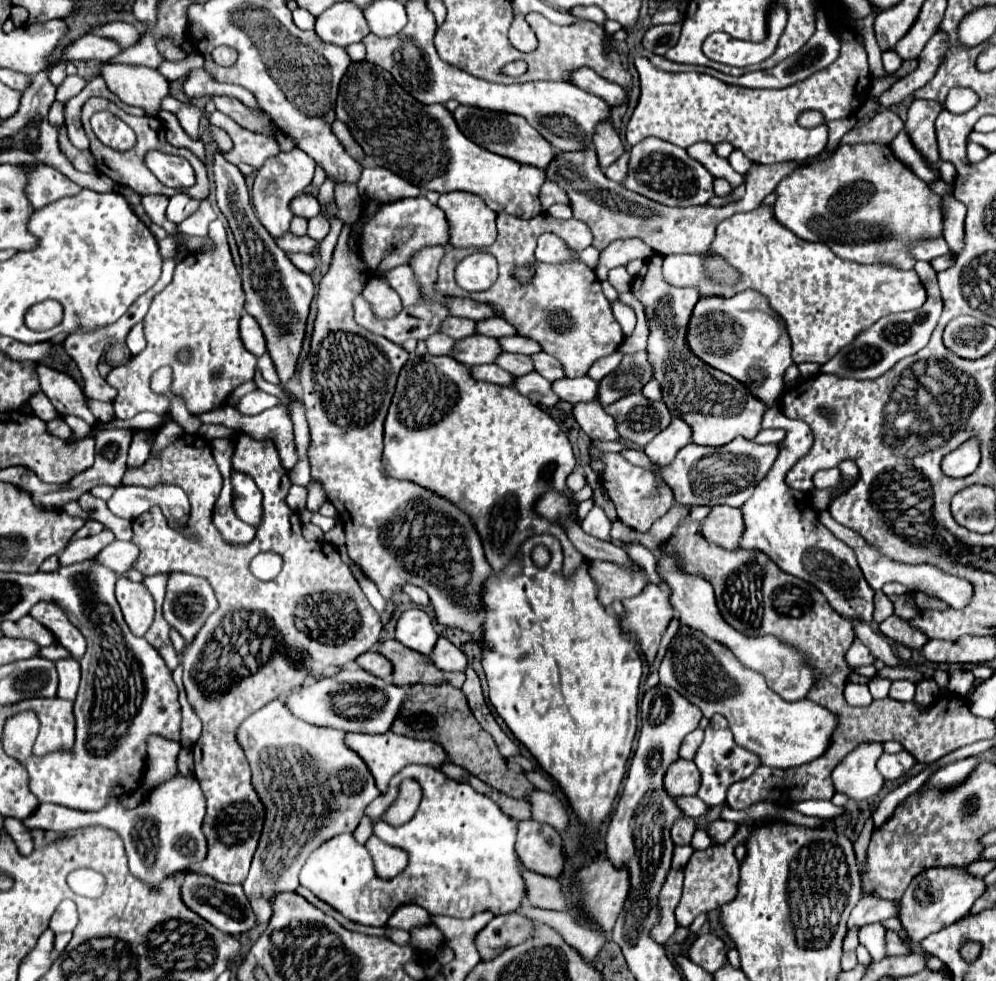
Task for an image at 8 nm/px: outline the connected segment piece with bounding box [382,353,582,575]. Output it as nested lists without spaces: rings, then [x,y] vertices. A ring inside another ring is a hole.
[[[412,353],[410,359],[406,361],[406,365],[402,367],[400,371],[400,377],[398,377],[398,385],[396,385],[396,391],[394,391],[394,397],[392,397],[392,403],[390,403],[390,409],[388,409],[388,415],[386,415],[386,421],[384,421],[384,453],[382,453],[382,465],[386,469],[386,473],[394,479],[408,479],[408,481],[414,481],[426,489],[434,489],[434,493],[438,493],[440,497],[446,497],[448,501],[454,501],[460,509],[464,509],[472,521],[474,521],[474,527],[478,529],[480,537],[482,537],[482,545],[484,545],[484,551],[486,551],[486,559],[488,563],[492,565],[492,571],[494,573],[500,573],[506,563],[514,557],[514,553],[518,551],[518,547],[522,545],[522,541],[526,541],[526,537],[532,537],[536,533],[548,533],[552,534],[561,544],[562,553],[564,553],[564,573],[566,575],[572,575],[576,565],[580,565],[582,561],[582,553],[570,543],[570,539],[566,537],[566,531],[560,527],[560,525],[554,525],[542,517],[538,517],[534,513],[534,501],[546,493],[548,489],[558,489],[558,491],[566,491],[570,493],[570,489],[566,487],[566,477],[572,473],[574,465],[576,465],[576,459],[574,459],[574,451],[572,451],[572,445],[566,437],[566,433],[560,429],[560,425],[546,413],[542,411],[538,405],[530,403],[528,397],[520,395],[514,387],[504,387],[504,385],[494,385],[494,383],[486,383],[486,381],[478,381],[472,377],[470,373],[470,367],[456,361],[454,357],[434,357],[434,355],[416,355]]]

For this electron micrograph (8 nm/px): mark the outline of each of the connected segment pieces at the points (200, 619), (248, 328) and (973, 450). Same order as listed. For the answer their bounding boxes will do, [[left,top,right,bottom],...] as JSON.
[[164,573,218,643],[240,313,266,357],[942,439,980,479]]

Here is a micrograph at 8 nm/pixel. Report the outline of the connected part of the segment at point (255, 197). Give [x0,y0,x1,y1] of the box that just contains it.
[252,149,314,237]

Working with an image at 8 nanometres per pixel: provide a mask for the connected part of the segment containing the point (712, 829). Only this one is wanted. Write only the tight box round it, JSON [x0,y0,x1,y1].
[704,819,738,843]

